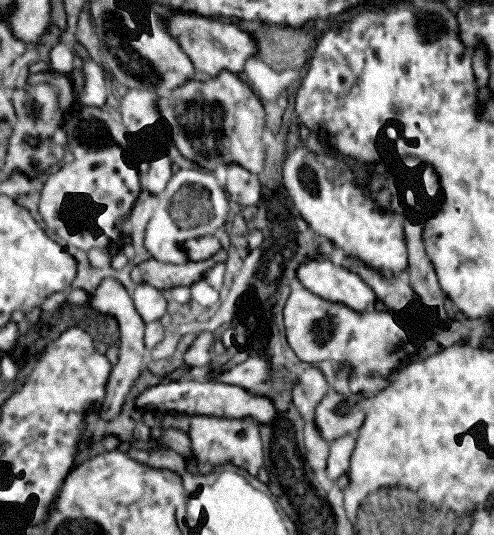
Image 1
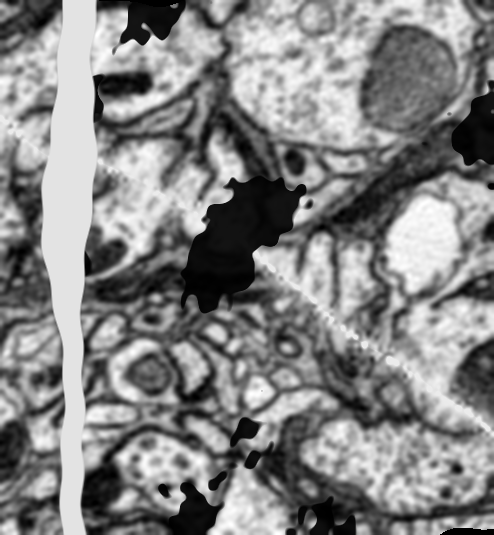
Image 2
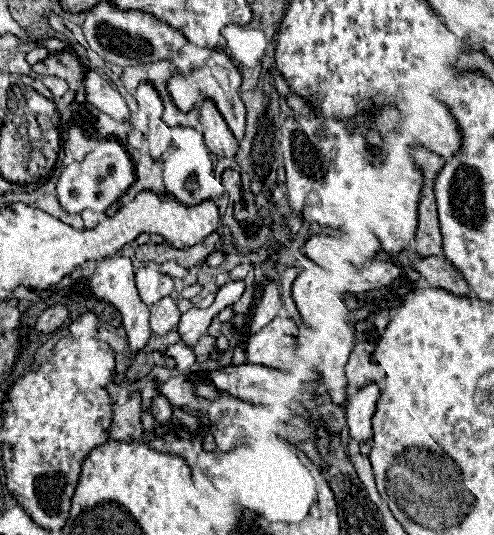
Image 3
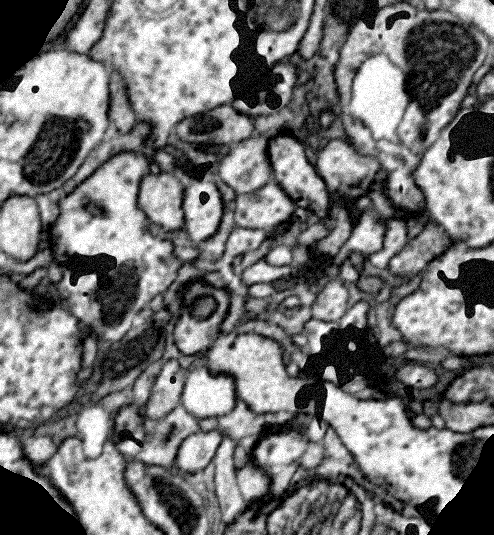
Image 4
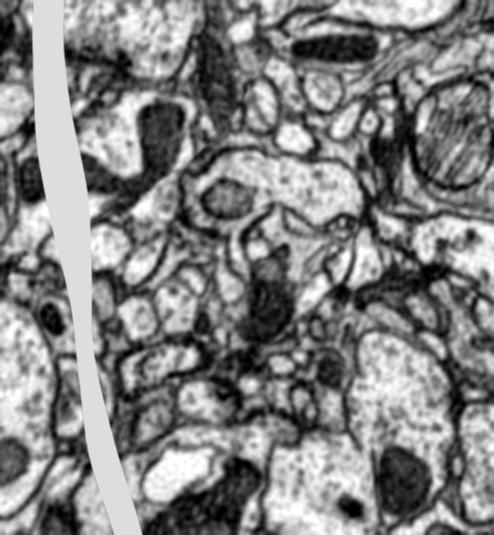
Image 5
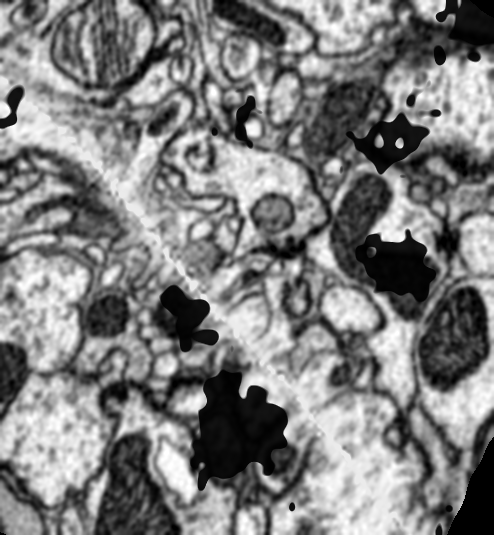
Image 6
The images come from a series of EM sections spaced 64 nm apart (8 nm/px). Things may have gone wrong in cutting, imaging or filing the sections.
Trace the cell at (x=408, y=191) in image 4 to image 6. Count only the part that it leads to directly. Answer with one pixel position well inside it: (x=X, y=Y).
(x=131, y=519)

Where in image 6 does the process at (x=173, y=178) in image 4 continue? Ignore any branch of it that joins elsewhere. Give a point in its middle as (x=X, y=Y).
(x=345, y=309)

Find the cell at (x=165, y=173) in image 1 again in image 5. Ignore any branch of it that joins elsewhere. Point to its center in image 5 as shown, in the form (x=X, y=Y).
(x=321, y=89)

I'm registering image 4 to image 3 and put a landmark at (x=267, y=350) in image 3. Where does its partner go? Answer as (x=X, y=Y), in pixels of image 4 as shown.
(x=277, y=207)

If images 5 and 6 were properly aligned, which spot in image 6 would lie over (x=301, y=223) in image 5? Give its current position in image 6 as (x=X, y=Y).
(x=208, y=203)

